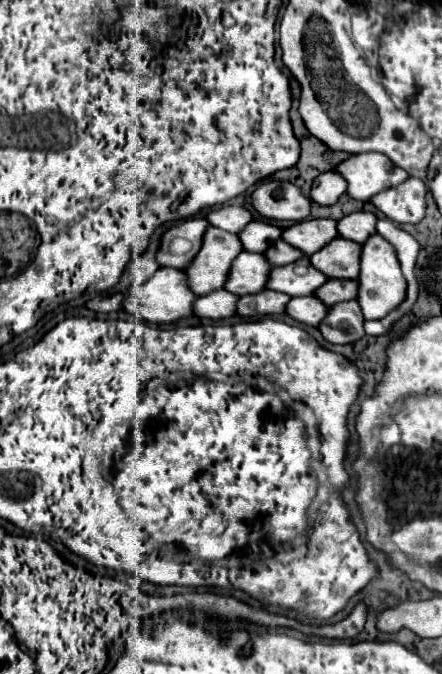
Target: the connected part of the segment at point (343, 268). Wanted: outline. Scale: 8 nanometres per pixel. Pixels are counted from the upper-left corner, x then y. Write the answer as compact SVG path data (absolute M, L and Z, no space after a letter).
M345 238L331 240L325 248L311 254L309 260L315 268L319 268L329 278L359 278L361 268L361 244L355 244Z

